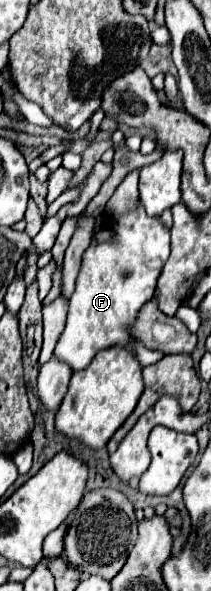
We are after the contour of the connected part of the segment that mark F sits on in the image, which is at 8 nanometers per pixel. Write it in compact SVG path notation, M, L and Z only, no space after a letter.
M140 202L126 214L110 216L108 226L114 234L112 240L90 244L90 248L84 252L80 276L76 278L76 288L70 296L66 328L54 350L54 356L70 364L74 372L84 370L96 352L124 342L132 348L142 366L156 364L164 356L162 352L148 350L136 342L128 334L128 326L136 320L138 310L152 298L156 290L158 276L170 254L170 232L160 218L150 218Z

